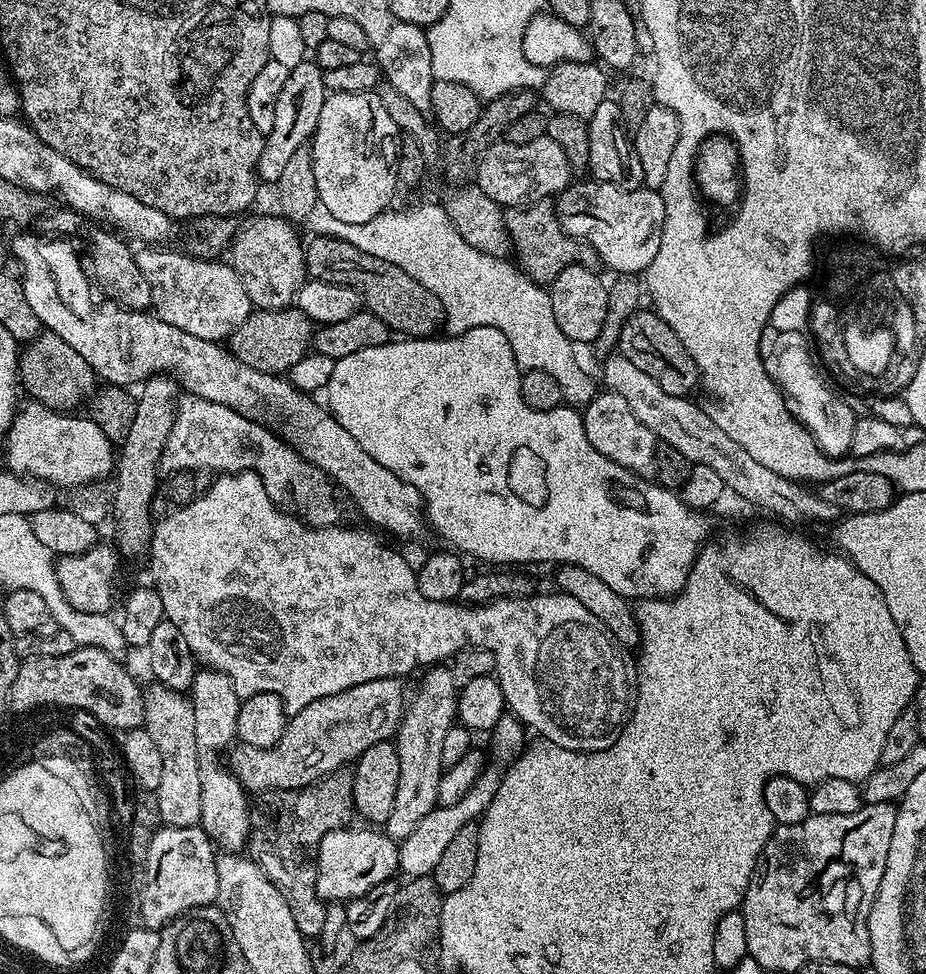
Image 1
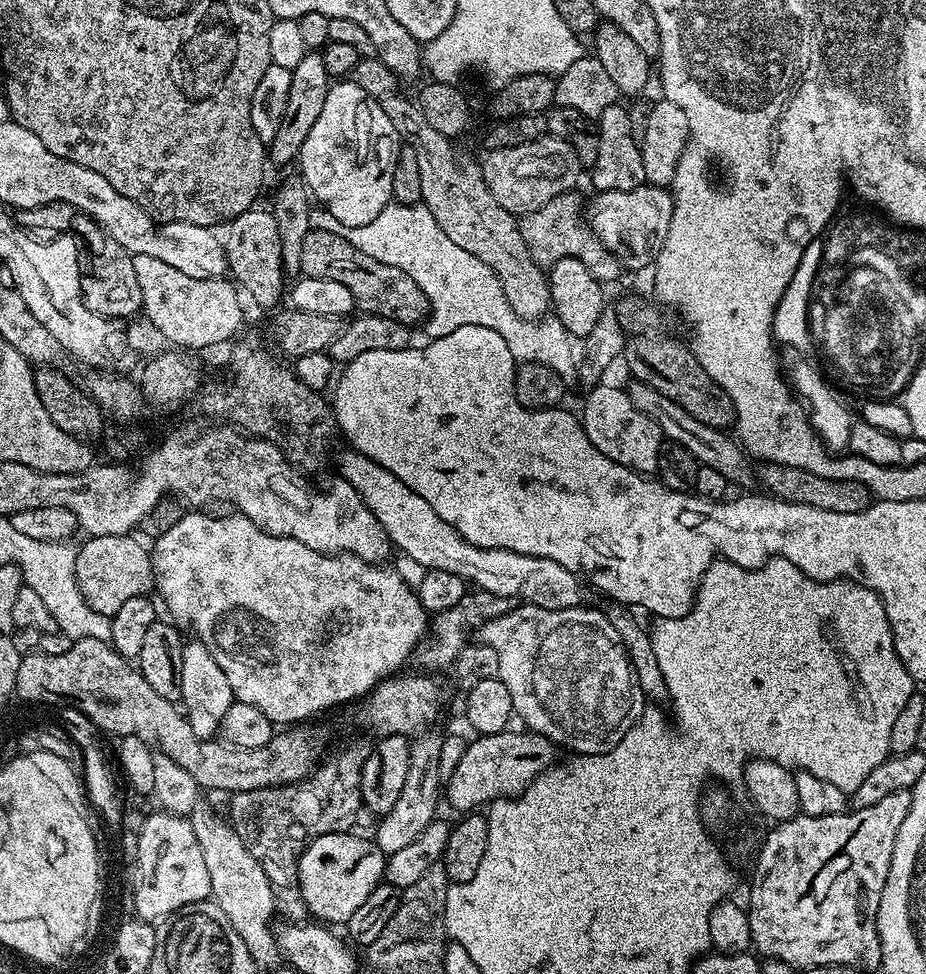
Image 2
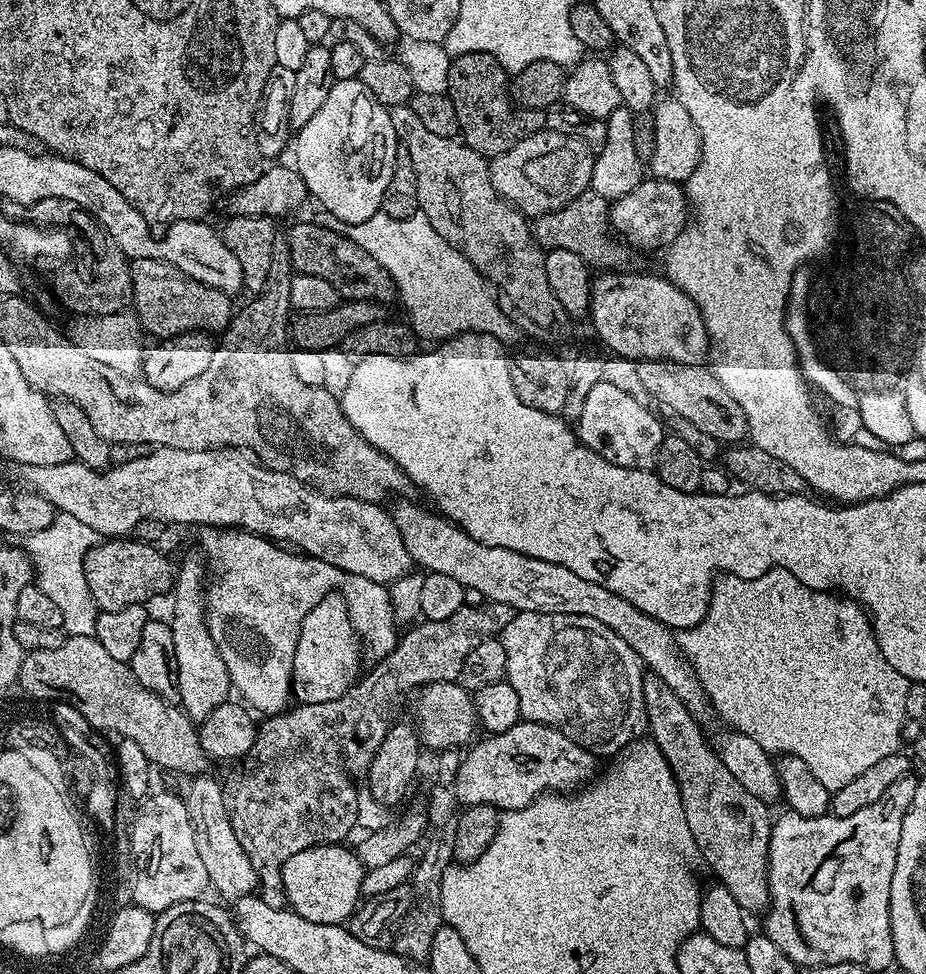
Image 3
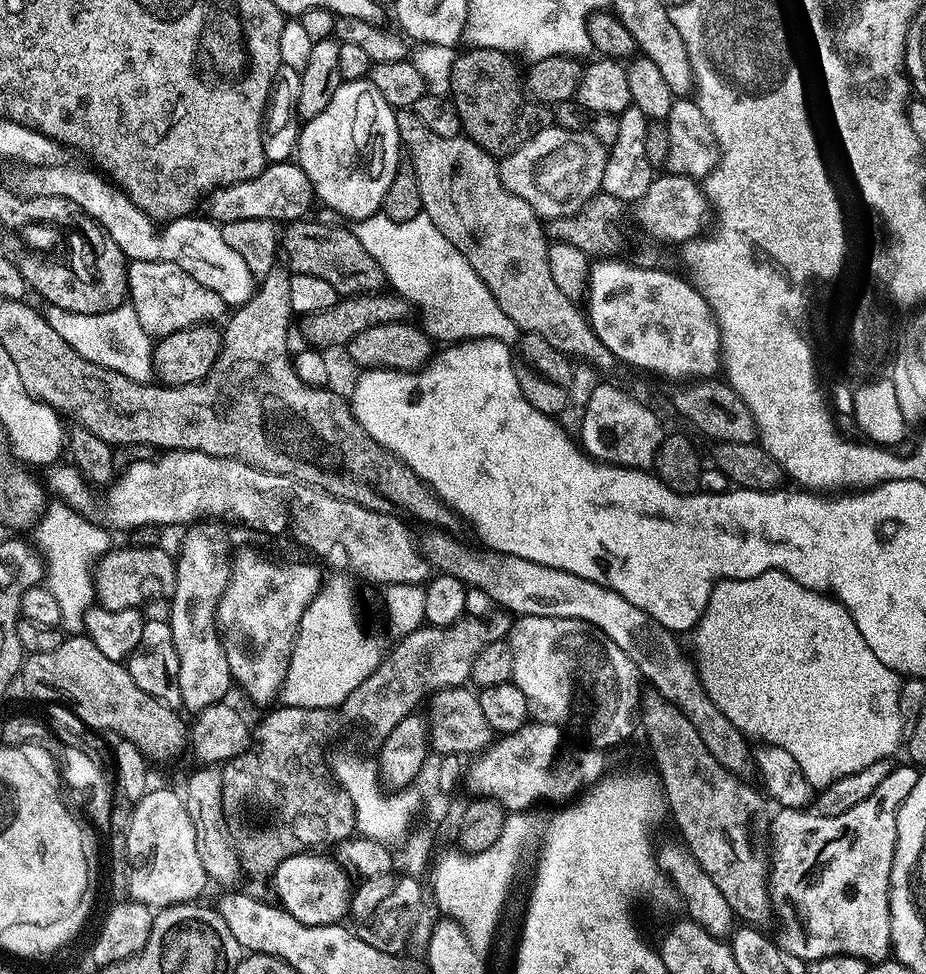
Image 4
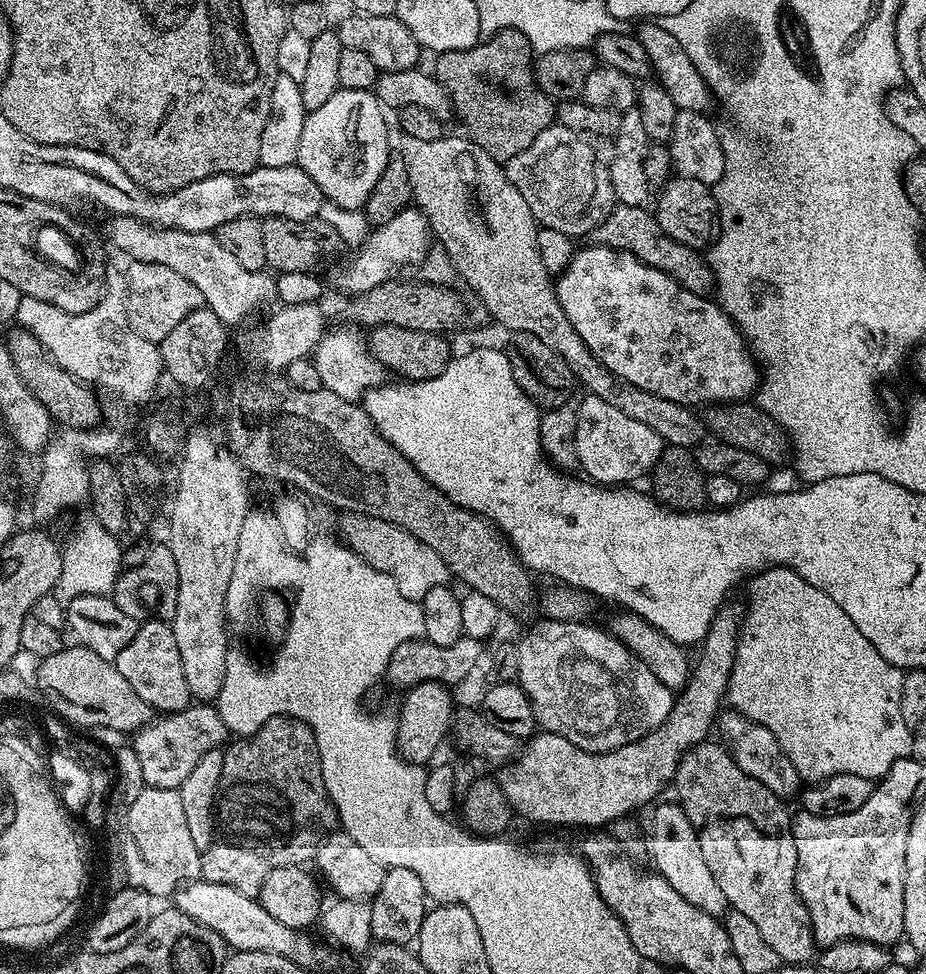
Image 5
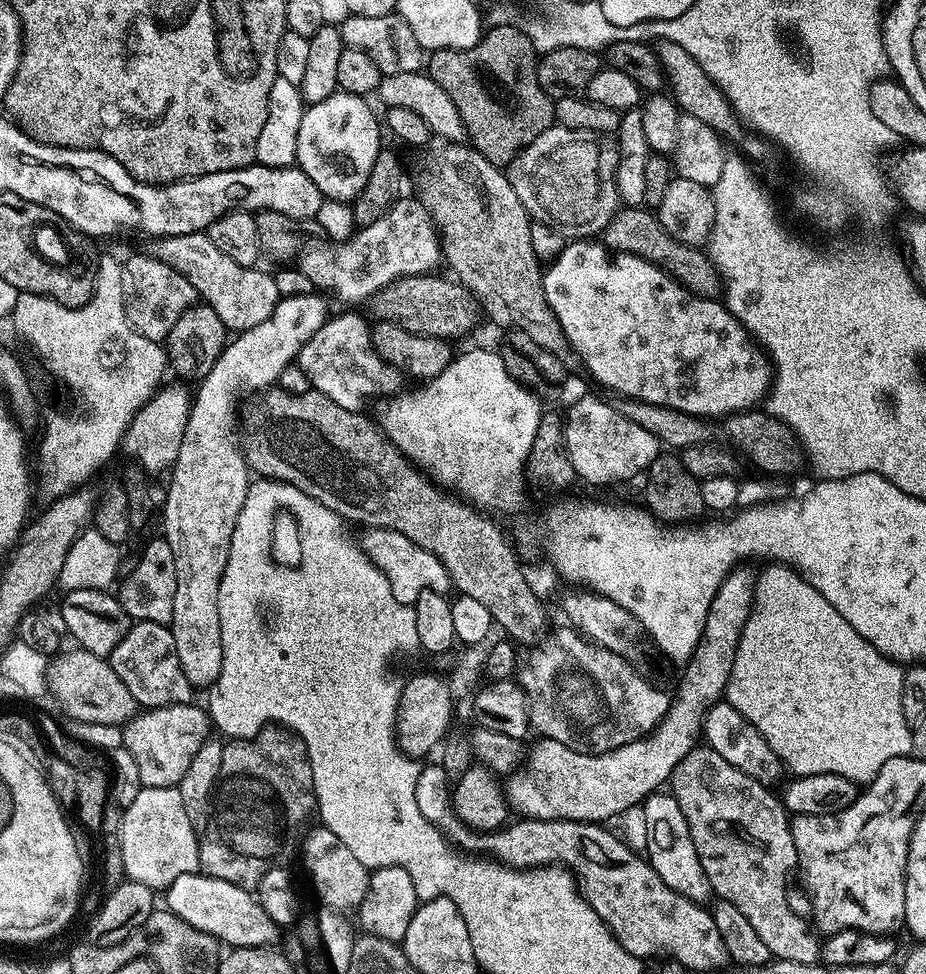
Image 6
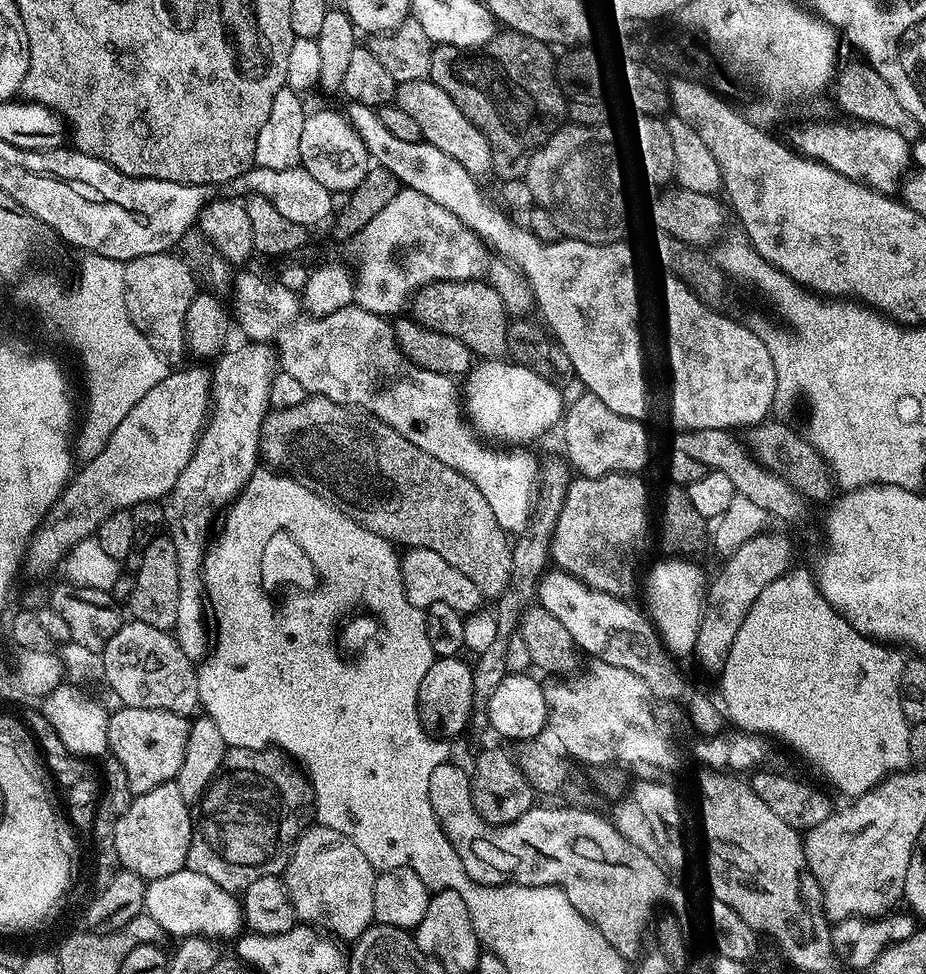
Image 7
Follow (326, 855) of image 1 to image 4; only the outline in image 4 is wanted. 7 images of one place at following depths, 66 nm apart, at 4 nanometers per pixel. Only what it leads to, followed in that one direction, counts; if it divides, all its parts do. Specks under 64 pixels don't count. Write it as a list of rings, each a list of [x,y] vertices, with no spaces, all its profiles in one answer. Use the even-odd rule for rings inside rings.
[[[311,851],[300,852],[297,856],[291,856],[286,858],[281,864],[279,864],[276,869],[271,873],[272,884],[276,887],[276,896],[275,899],[278,901],[279,907],[283,908],[285,912],[289,912],[294,918],[298,918],[298,922],[302,922],[306,926],[322,926],[323,924],[339,924],[345,918],[346,913],[350,908],[350,884],[348,888],[348,879],[349,875],[345,872],[345,869],[341,868],[339,863],[331,855],[328,856],[316,856],[320,854],[313,854]]]

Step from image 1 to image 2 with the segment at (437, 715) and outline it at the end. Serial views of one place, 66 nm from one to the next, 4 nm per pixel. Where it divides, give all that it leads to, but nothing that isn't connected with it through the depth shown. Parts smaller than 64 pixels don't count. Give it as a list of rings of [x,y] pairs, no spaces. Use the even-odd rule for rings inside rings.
[[[420,734],[411,741],[410,770],[406,770],[406,783],[402,786],[402,798],[384,816],[379,817],[374,835],[374,843],[386,854],[403,850],[410,846],[437,819],[436,807],[442,804],[442,781],[438,770],[438,758],[442,750],[442,739],[439,735]]]

